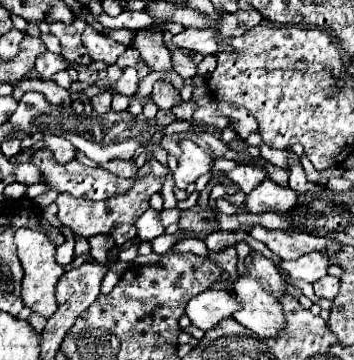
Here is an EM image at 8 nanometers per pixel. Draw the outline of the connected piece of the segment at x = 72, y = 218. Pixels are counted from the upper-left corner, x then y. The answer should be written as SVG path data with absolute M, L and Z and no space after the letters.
M151 159L151 175L147 175L145 179L137 179L137 183L133 185L133 189L127 195L105 199L105 201L89 201L89 199L75 199L69 193L59 193L59 197L55 201L59 205L57 219L61 221L63 227L69 227L73 231L73 235L83 237L83 239L89 239L99 233L111 233L117 223L135 223L137 221L137 217L149 207L151 195L161 191L165 177L167 177L167 167L161 165L157 159Z

